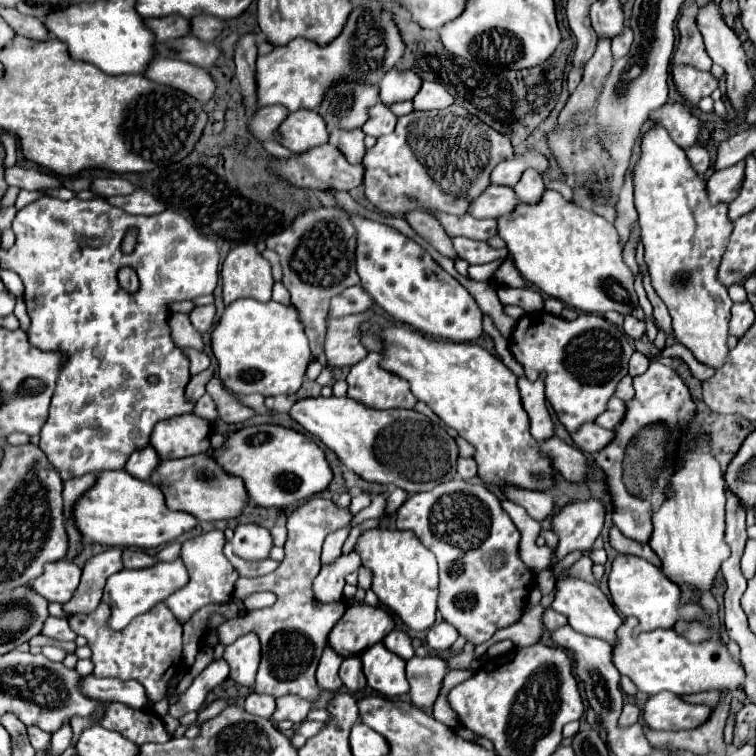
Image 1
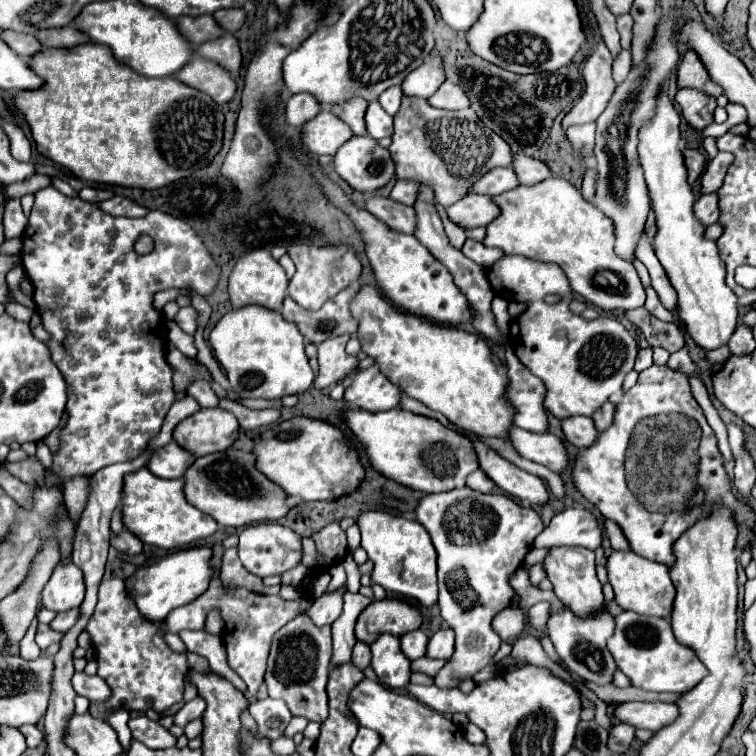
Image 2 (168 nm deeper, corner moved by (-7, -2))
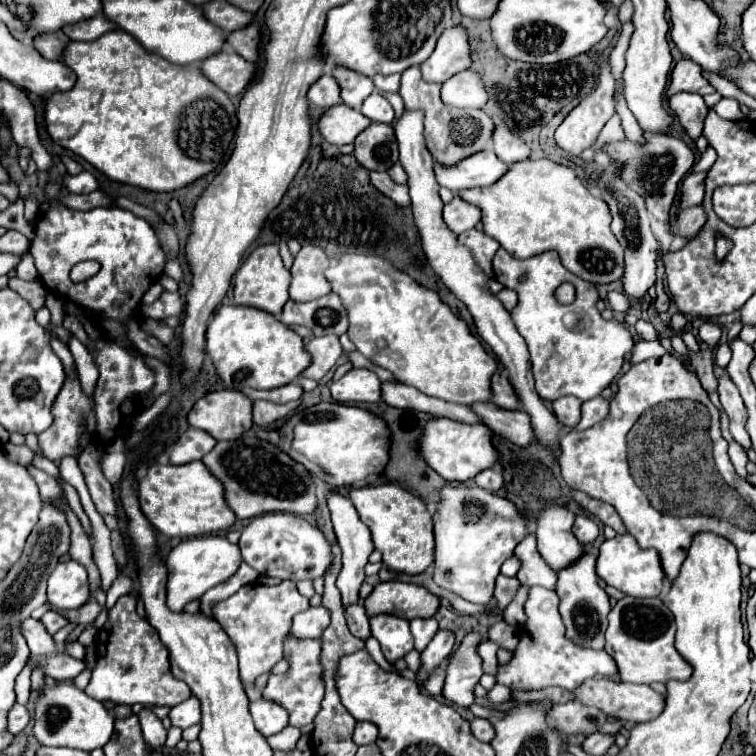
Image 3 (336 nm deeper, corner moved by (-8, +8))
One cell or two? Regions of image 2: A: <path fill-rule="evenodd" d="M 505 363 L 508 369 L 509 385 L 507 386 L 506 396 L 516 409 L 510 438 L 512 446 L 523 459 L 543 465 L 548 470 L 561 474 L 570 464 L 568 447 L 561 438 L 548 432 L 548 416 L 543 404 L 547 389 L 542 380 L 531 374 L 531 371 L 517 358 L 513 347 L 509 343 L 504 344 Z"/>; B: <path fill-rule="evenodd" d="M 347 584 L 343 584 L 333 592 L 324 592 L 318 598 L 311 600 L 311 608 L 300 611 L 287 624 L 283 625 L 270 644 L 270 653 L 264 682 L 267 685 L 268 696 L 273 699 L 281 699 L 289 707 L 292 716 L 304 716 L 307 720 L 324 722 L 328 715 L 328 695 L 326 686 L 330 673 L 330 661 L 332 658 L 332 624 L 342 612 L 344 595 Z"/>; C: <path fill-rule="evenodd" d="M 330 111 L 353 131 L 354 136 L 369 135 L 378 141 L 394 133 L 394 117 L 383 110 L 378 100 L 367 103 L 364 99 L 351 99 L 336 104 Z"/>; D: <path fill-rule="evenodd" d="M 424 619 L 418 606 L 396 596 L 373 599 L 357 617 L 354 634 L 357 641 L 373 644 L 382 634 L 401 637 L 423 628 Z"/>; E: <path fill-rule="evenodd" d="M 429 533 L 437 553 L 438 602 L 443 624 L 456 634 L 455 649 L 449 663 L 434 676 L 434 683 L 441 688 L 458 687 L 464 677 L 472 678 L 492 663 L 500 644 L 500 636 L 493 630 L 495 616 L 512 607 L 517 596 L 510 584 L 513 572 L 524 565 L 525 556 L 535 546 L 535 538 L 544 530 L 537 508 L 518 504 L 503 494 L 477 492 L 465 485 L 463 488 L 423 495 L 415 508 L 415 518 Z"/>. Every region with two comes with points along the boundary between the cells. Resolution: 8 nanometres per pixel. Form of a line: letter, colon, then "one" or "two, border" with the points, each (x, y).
A: two, border (513, 425), (516, 424), (532, 433), (547, 432)
B: two, border (306, 609), (310, 619), (318, 626), (331, 625)
C: two, border (368, 103), (364, 114), (364, 122), (368, 134)
D: one
E: one

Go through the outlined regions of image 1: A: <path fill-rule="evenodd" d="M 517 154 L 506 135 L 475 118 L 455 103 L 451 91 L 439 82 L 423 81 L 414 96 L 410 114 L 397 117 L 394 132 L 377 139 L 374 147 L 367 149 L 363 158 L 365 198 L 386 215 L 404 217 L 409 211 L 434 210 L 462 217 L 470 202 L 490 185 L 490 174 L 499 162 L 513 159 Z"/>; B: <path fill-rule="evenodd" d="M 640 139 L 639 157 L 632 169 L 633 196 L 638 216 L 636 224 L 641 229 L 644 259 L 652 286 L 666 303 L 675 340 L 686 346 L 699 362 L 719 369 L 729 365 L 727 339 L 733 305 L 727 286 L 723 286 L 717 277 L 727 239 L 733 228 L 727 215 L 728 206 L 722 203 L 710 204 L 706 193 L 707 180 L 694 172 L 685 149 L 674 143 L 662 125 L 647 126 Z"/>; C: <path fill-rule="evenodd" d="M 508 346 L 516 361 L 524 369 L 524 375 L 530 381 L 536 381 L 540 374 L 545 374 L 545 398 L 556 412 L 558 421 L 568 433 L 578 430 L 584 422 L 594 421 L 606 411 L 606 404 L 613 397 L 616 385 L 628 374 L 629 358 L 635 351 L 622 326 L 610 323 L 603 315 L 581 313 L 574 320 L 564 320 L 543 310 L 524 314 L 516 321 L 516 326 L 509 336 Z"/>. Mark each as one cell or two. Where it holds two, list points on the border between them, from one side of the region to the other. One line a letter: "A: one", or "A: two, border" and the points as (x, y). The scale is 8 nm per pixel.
A: two, border (454, 103), (442, 108), (413, 110)
B: one
C: one

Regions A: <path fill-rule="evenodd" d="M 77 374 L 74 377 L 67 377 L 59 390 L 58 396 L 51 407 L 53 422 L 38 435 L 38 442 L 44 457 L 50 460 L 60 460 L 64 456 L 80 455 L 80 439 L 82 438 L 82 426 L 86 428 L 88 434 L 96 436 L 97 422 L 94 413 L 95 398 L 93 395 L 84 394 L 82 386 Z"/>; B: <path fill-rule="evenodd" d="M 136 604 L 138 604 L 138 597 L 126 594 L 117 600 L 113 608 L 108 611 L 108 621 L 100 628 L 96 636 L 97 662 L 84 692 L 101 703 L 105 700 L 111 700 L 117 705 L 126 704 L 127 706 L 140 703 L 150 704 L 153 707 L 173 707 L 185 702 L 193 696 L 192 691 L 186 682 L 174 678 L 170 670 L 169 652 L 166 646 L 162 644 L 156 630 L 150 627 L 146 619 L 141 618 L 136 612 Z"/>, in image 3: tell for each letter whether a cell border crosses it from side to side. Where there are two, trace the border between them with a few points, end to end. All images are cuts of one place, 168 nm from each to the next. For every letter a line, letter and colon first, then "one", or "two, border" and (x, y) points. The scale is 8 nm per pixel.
A: one
B: one

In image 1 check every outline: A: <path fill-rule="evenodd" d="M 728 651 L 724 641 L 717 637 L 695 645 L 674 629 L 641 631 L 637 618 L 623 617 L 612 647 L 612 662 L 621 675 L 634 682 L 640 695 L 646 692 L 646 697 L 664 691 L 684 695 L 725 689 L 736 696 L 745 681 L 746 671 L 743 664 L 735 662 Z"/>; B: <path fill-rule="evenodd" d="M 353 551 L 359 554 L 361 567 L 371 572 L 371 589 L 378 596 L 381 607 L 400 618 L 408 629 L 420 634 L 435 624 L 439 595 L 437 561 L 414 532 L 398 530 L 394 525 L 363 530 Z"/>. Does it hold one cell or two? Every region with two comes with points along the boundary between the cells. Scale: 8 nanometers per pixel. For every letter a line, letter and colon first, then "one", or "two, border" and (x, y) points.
A: one
B: one

